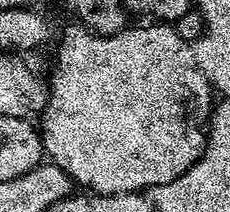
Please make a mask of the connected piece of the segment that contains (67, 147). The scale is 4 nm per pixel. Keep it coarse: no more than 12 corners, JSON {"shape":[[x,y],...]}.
{"shape":[[170,23],[95,40],[45,156],[94,195],[198,162],[212,90]]}

